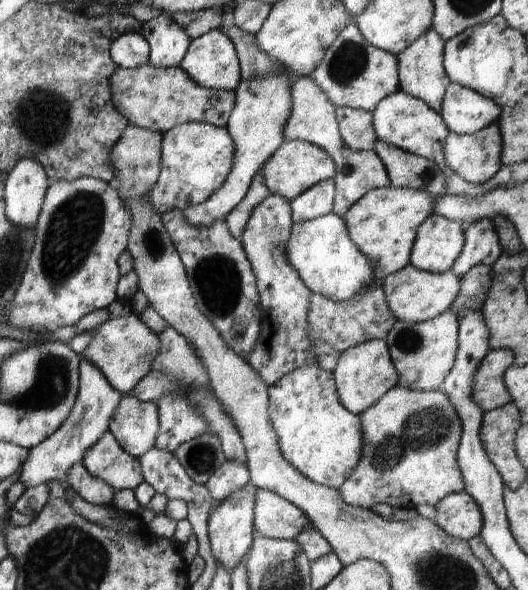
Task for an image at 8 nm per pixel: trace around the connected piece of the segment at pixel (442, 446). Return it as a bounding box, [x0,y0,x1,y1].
[339,385,465,510]

